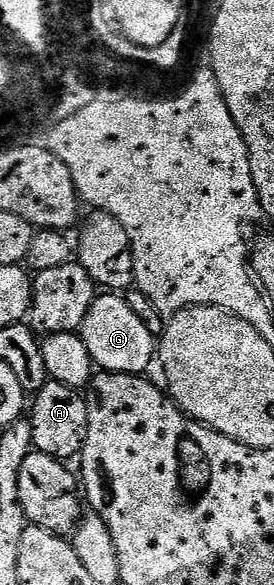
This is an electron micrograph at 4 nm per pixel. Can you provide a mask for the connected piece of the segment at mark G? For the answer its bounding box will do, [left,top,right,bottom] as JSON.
[81,291,157,375]

